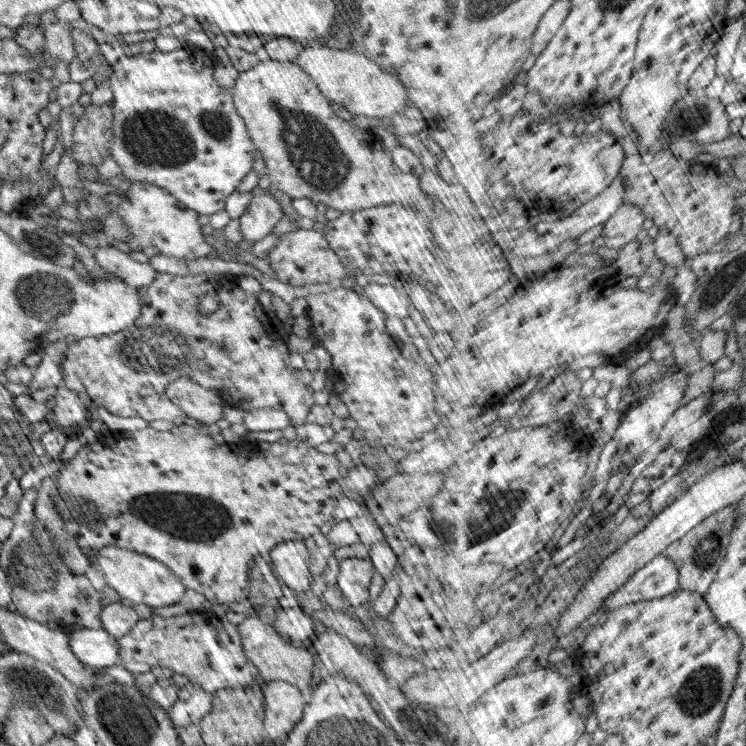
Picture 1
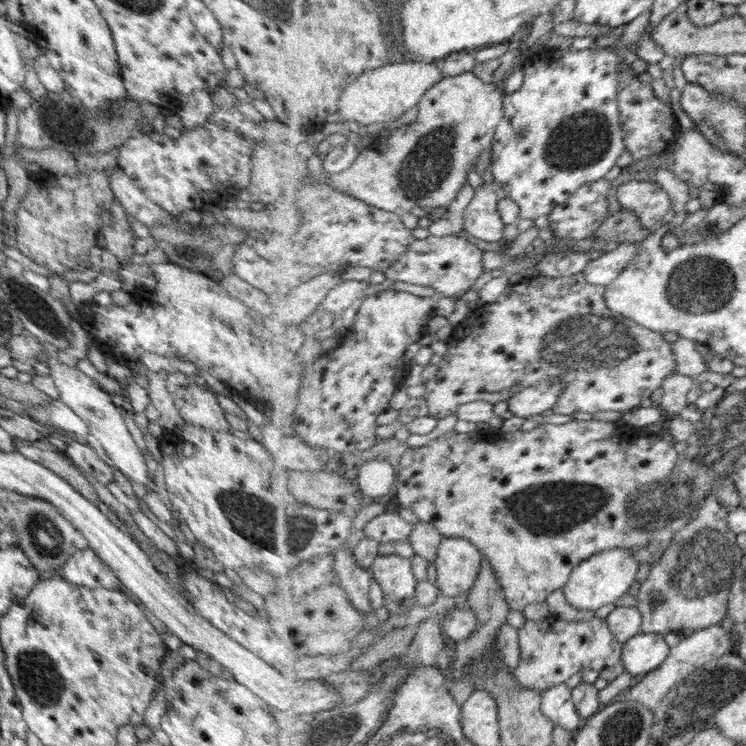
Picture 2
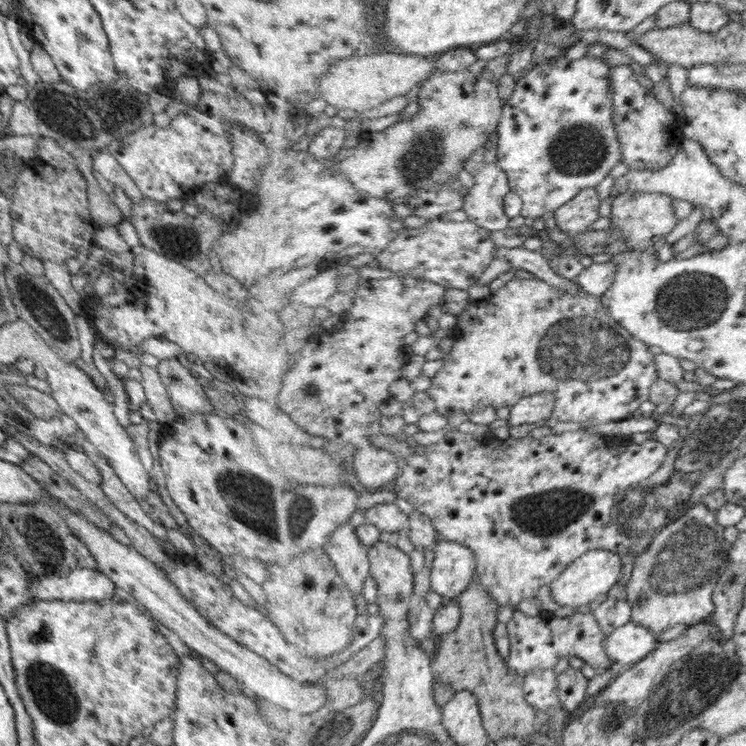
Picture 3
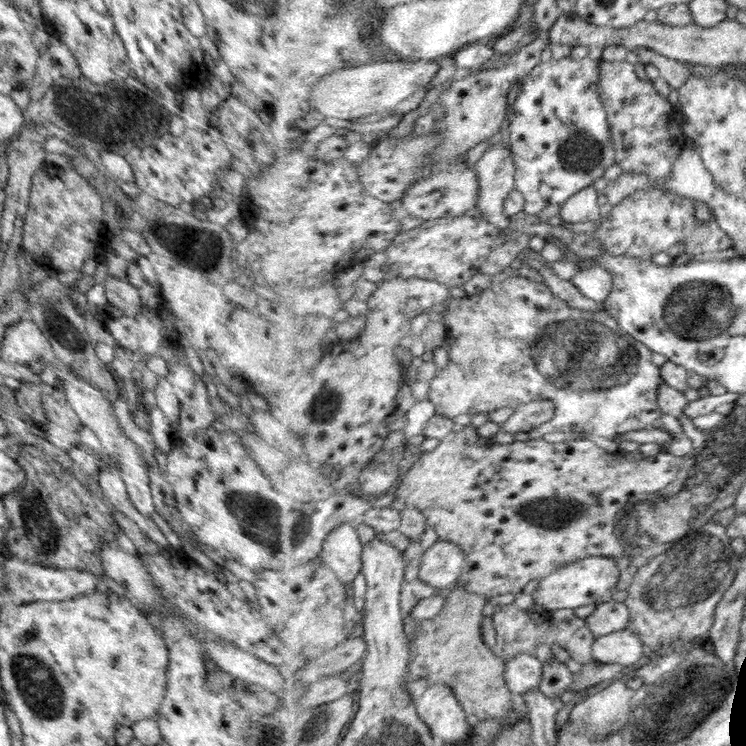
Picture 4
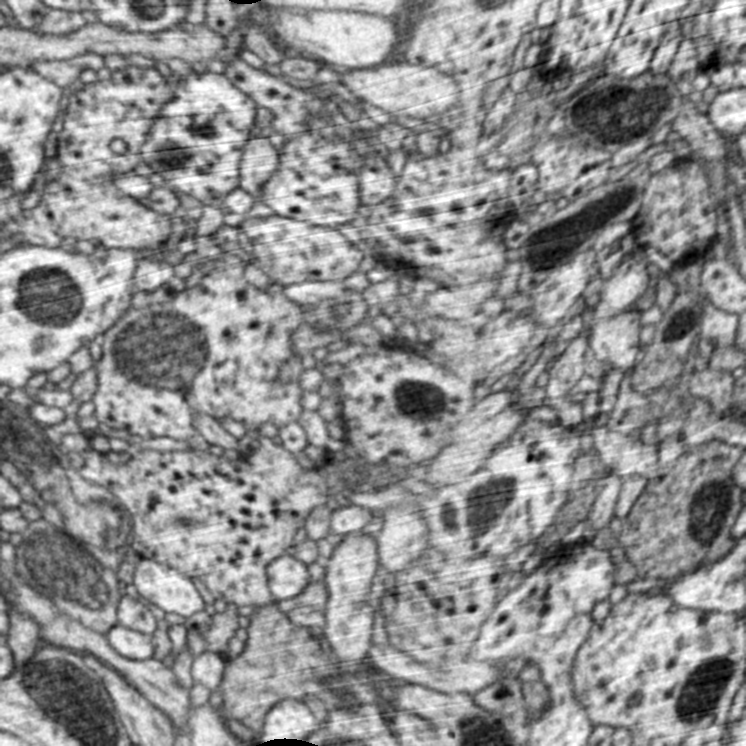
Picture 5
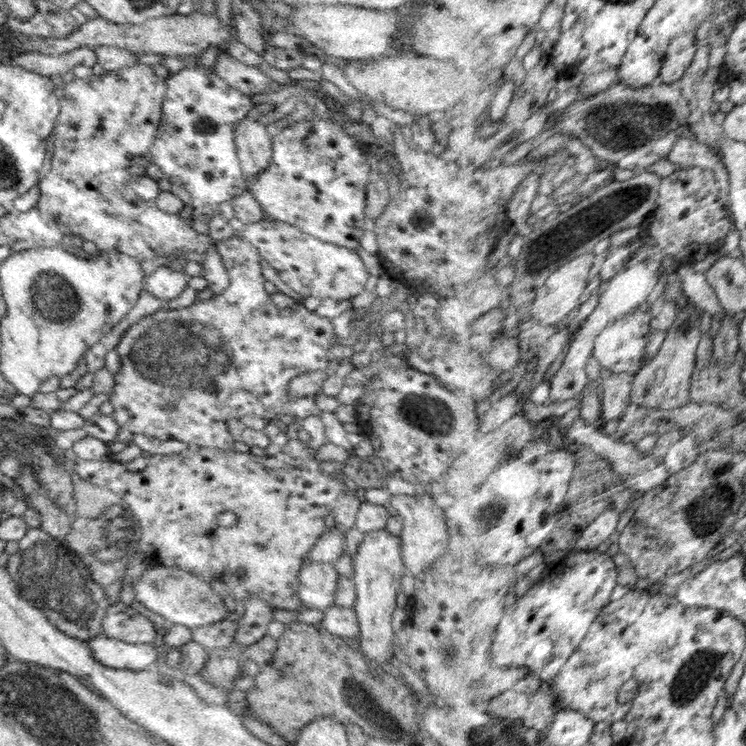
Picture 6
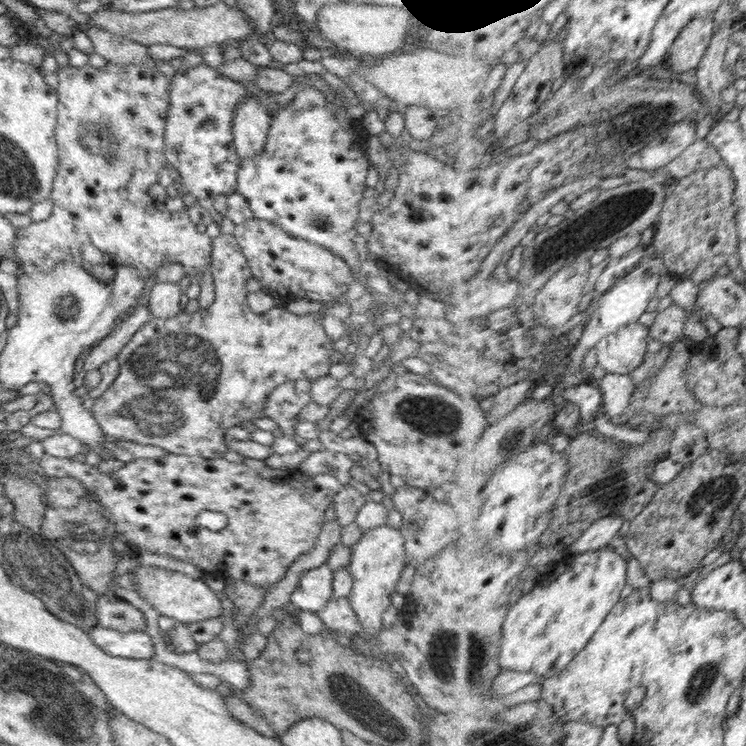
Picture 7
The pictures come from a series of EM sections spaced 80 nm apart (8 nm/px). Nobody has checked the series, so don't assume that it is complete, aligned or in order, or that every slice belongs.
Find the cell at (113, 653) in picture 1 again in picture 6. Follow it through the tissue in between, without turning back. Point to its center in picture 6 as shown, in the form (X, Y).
(129, 657)

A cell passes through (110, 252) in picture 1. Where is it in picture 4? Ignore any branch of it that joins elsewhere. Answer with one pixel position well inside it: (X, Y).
(594, 283)

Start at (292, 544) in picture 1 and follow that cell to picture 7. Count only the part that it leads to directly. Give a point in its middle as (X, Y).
(316, 589)

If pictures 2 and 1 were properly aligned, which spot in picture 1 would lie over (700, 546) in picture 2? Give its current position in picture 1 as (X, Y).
(41, 548)

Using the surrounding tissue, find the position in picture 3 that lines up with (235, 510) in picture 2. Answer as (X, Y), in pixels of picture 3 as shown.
(234, 495)

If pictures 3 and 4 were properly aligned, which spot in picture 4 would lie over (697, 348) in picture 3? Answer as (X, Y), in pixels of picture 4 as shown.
(711, 359)

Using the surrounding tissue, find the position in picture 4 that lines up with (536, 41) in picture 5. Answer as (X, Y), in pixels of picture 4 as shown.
(206, 46)

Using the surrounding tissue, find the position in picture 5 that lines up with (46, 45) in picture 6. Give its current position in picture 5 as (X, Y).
(52, 48)

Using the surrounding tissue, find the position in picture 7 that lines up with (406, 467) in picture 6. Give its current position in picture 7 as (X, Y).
(407, 466)

